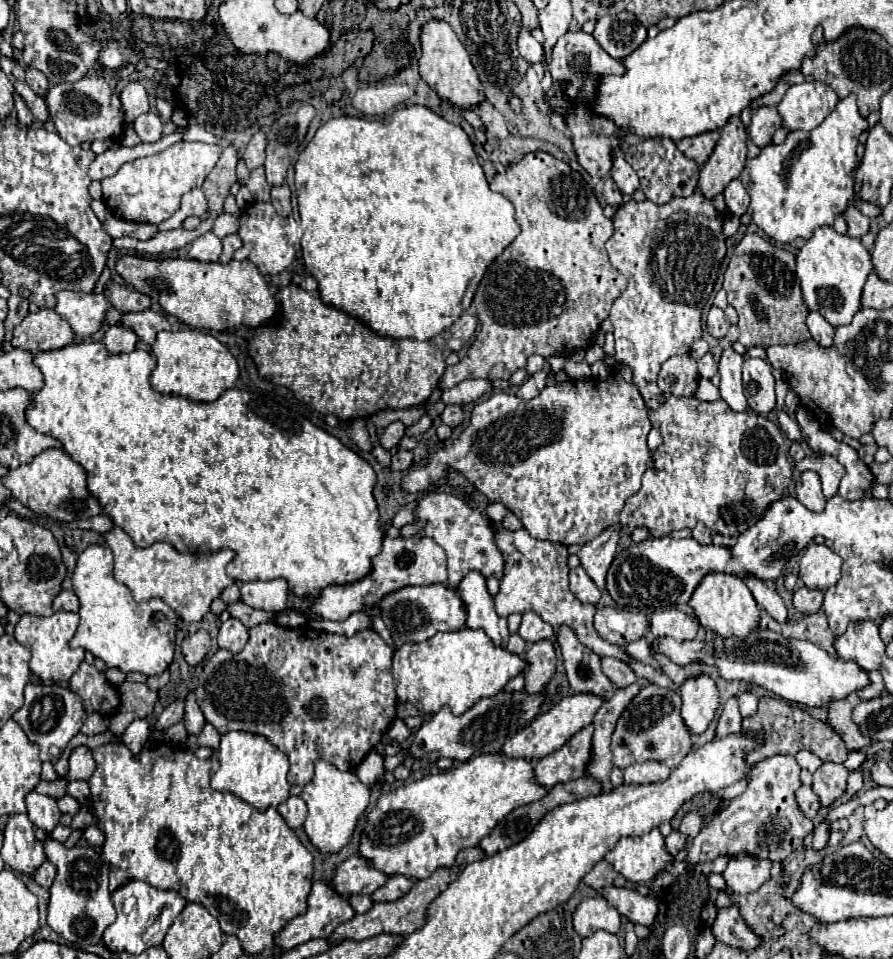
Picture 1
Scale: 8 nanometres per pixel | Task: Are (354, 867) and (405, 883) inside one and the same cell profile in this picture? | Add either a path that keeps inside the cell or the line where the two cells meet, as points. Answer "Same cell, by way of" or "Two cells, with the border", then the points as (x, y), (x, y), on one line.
Two cells, with the border (371, 895), (373, 895), (375, 890), (378, 890), (387, 883), (390, 875)

